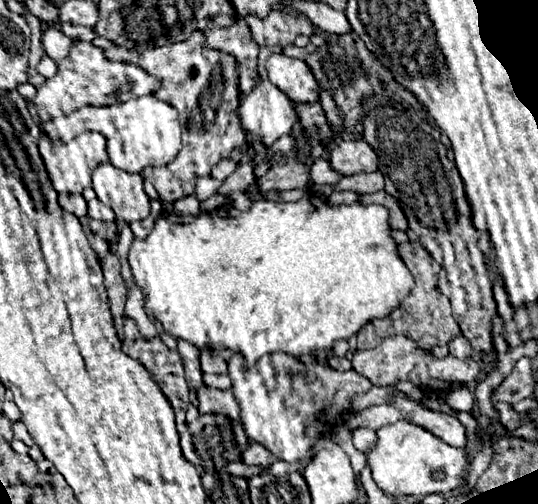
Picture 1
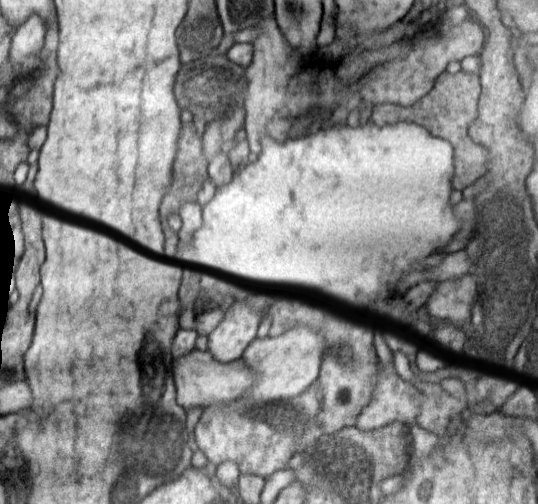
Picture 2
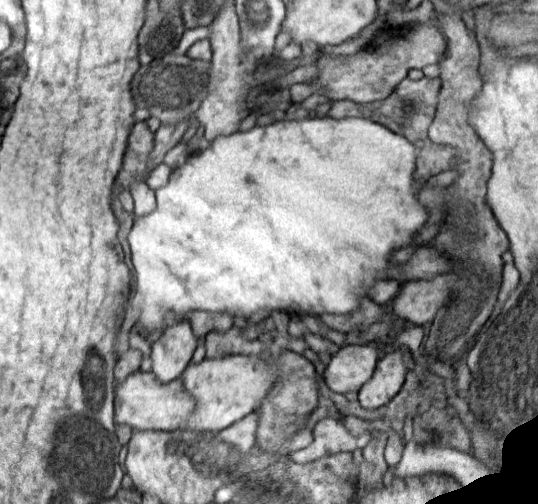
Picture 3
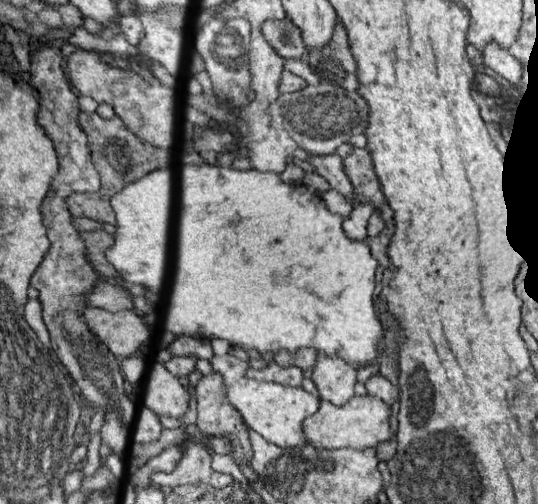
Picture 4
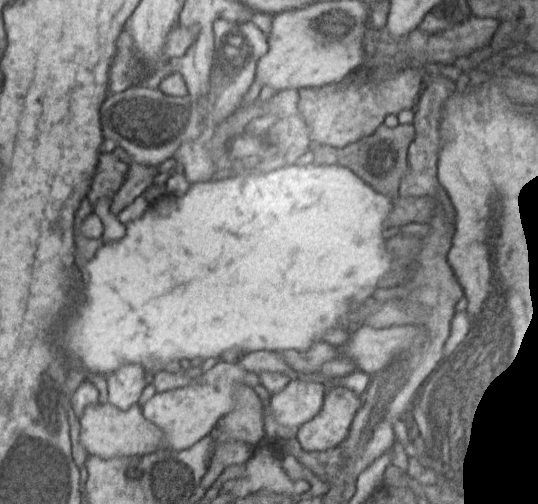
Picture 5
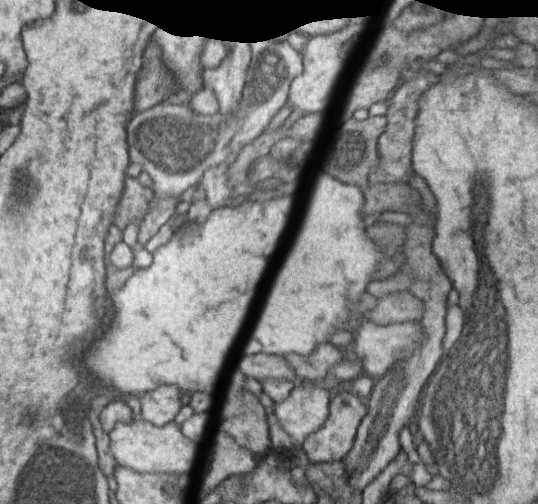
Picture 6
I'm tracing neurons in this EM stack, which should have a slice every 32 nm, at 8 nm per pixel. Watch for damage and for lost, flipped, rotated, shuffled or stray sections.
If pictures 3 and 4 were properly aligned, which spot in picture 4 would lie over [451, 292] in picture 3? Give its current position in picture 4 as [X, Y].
[94, 325]

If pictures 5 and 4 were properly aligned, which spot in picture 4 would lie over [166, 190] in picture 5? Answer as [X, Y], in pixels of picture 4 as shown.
[303, 179]

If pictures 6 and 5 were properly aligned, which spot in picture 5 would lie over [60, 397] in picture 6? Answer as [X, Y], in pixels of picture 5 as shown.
[33, 380]

